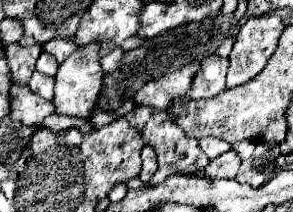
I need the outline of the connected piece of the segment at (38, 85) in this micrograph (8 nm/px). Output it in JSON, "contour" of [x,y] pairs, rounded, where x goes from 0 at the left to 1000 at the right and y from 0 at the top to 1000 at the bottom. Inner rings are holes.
{"contour":[[[116,335],[116,354],[102,363],[96,382],[96,410],[109,439],[177,476],[177,439],[184,439],[184,363],[164,363],[164,354],[143,354],[130,335]]]}

